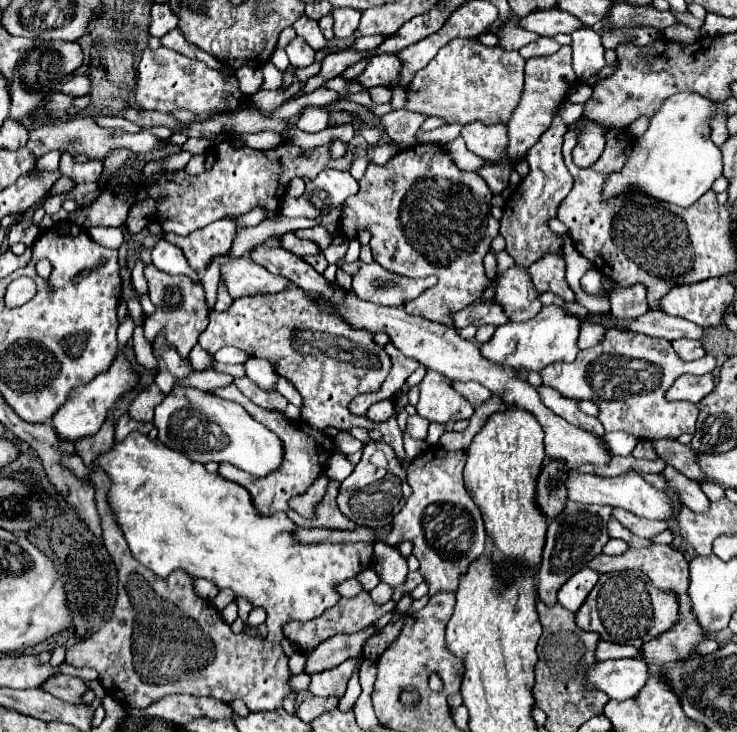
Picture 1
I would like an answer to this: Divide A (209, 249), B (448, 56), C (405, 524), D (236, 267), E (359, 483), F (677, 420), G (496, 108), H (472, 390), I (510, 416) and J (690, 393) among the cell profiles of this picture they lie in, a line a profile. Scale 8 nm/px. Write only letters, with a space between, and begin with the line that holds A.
A
B G
C
D
E
F
H
I
J

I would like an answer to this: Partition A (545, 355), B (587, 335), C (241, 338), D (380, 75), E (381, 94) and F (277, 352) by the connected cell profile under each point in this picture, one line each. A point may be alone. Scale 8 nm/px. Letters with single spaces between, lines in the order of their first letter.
A
B
C F
D
E

